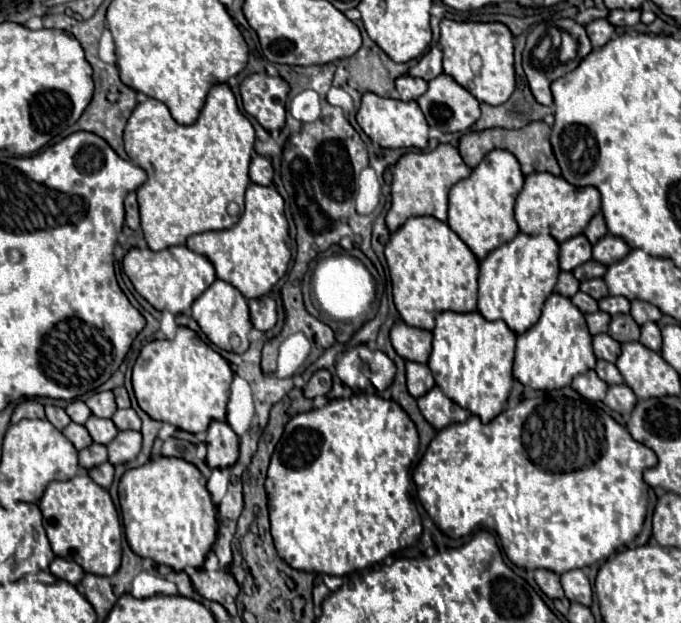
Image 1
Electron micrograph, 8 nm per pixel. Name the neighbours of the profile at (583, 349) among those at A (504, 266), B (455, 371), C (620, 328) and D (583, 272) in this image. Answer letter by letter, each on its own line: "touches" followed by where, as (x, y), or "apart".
A: touches (538, 317)
B: touches (514, 356)
C: apart
D: apart

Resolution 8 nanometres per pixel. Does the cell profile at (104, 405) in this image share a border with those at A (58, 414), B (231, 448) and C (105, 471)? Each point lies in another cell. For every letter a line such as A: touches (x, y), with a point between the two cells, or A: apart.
A: apart
B: apart
C: apart

